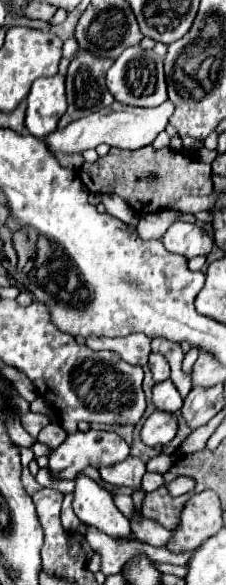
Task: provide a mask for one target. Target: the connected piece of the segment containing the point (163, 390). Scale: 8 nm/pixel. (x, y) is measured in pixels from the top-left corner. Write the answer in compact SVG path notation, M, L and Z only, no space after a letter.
M166 379L154 385L152 403L156 405L156 409L168 411L168 413L176 413L182 407L182 397L178 395L178 389L174 387L172 379Z

